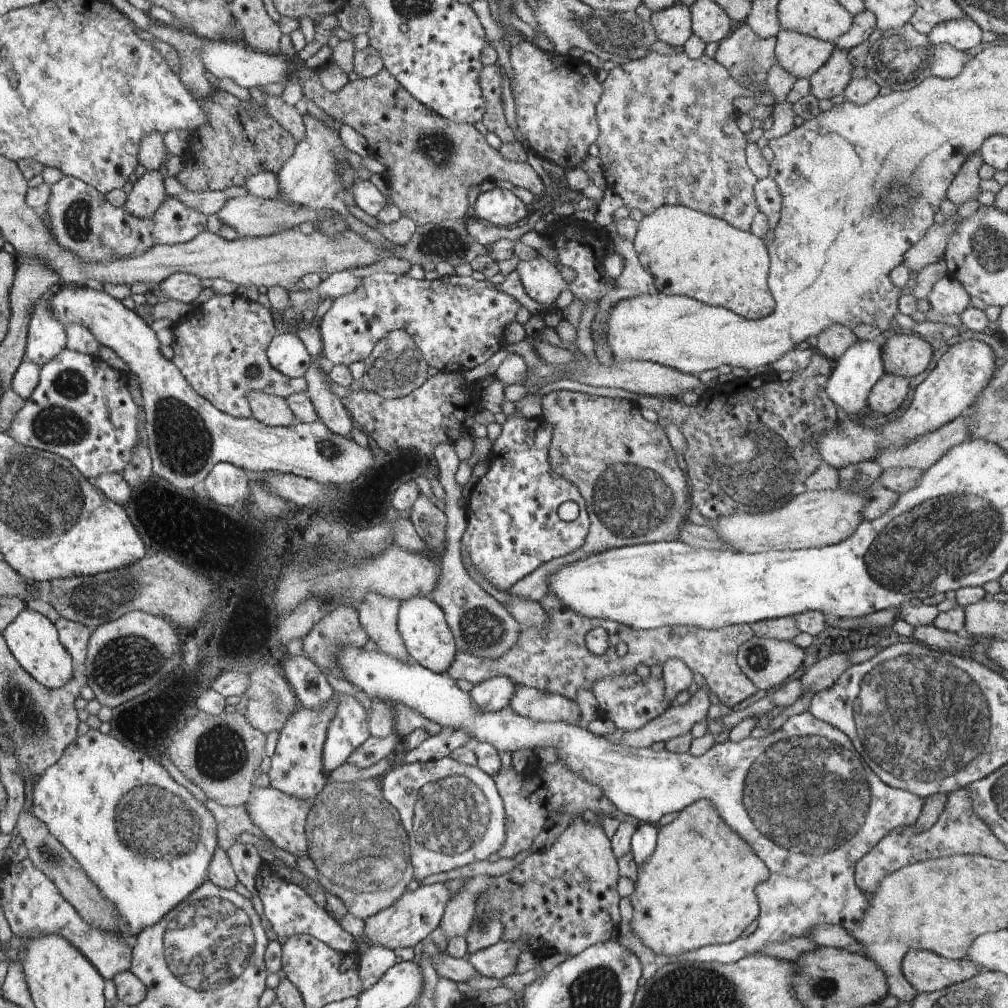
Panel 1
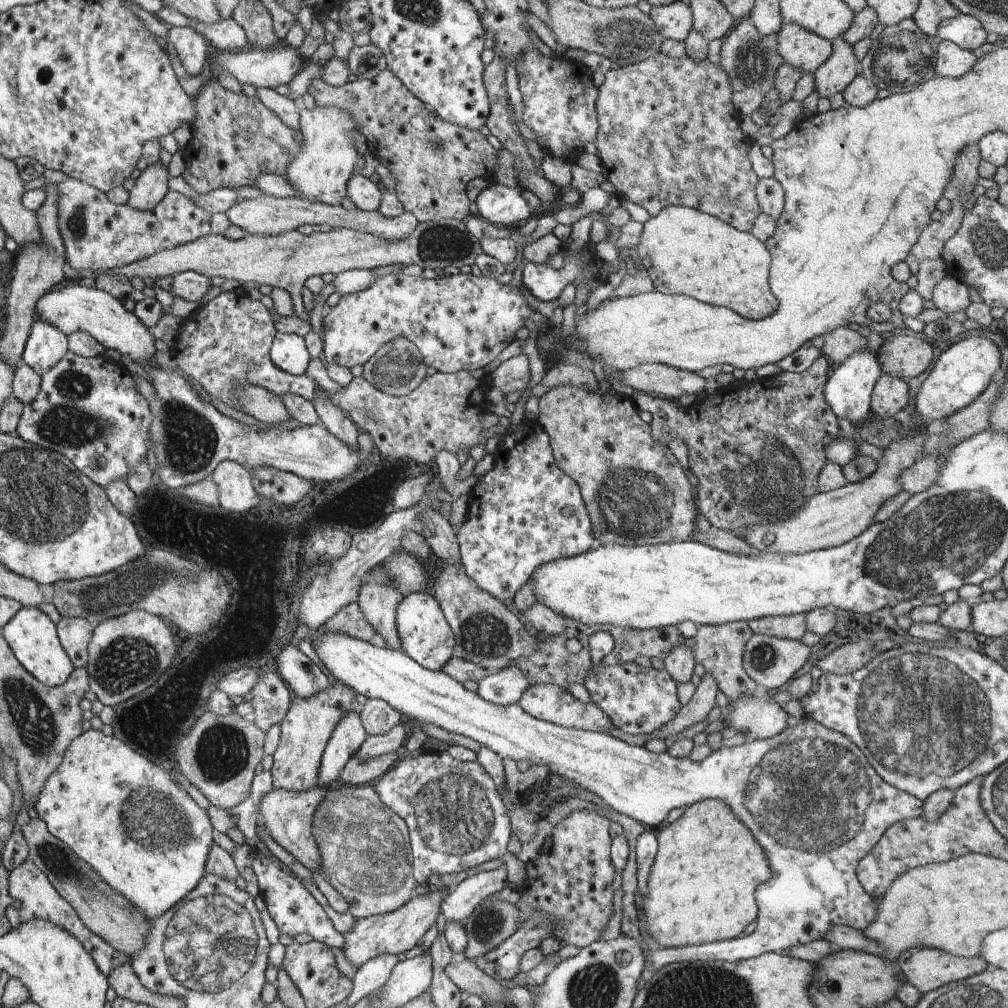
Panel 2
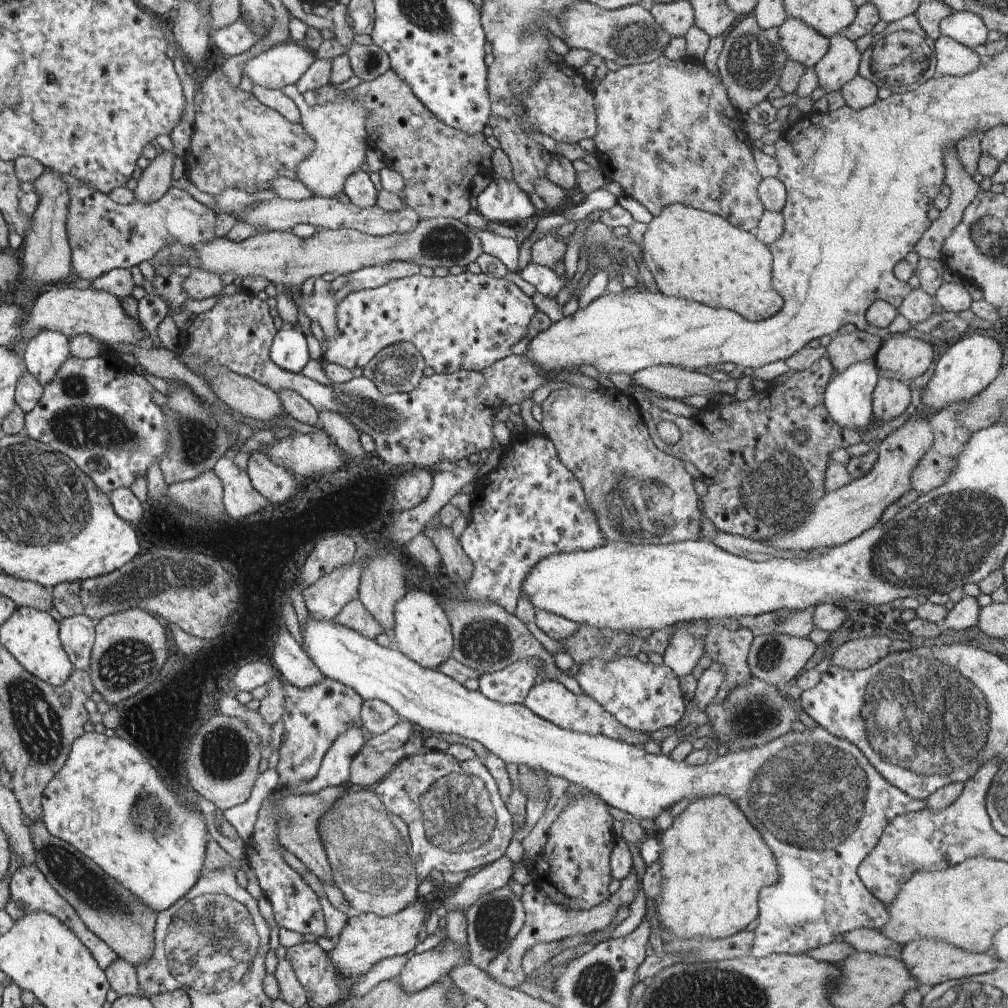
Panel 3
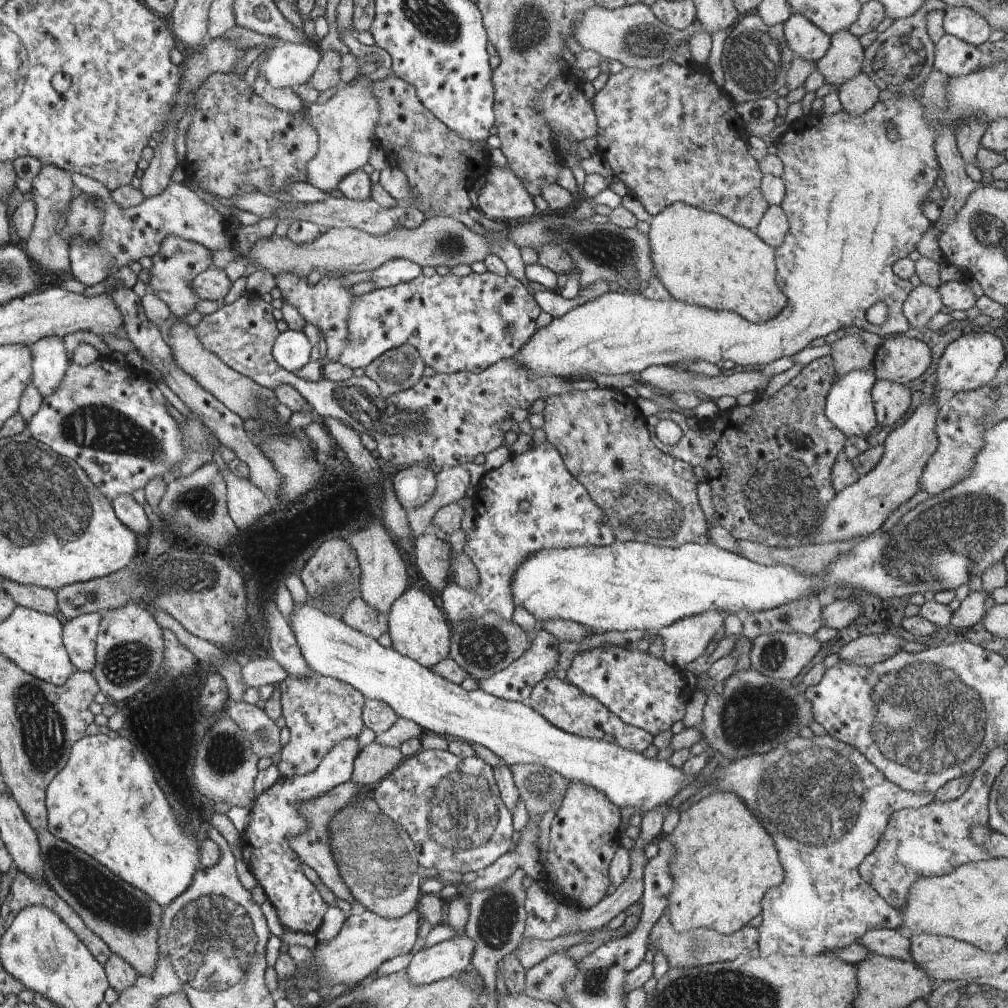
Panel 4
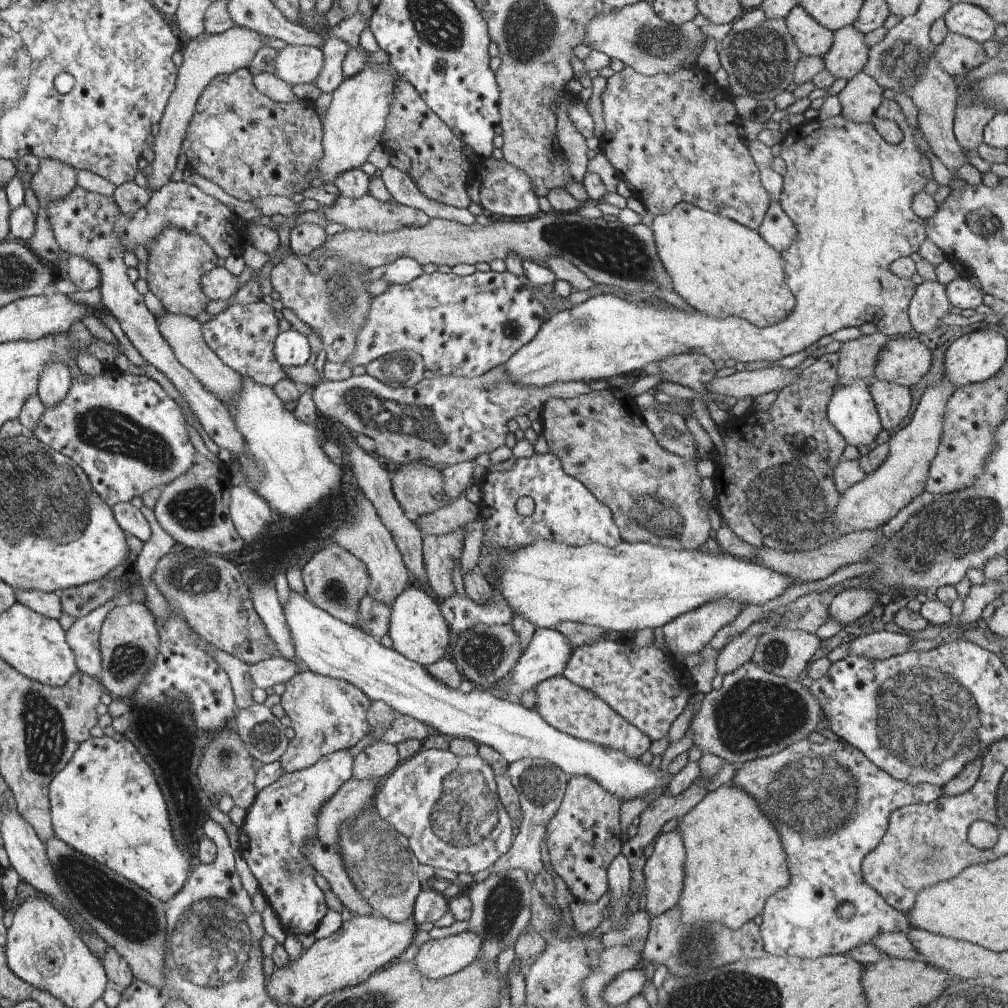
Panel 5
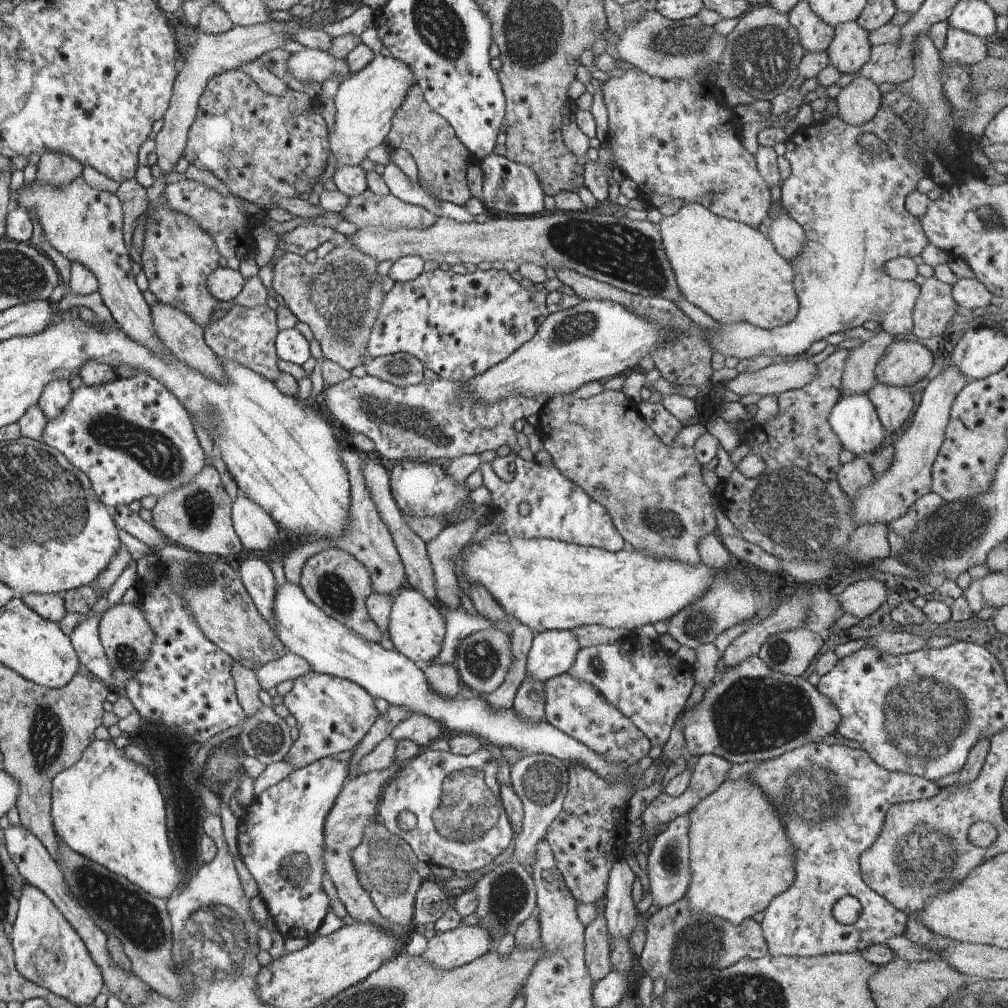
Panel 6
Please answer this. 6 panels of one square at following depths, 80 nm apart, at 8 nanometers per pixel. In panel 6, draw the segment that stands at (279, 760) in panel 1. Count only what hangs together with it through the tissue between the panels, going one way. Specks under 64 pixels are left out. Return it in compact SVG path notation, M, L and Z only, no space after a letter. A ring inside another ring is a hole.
M310 671L294 680L294 686L284 696L290 714L296 718L298 739L292 743L285 760L302 768L340 752L354 751L379 718L375 699L359 684L348 679Z

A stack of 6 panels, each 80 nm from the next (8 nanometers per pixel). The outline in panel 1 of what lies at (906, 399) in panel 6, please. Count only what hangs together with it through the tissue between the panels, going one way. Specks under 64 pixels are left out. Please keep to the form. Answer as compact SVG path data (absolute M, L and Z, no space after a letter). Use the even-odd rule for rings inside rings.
M885 373L870 391L867 400L868 408L874 412L880 412L880 414L896 412L904 404L904 400L910 392L908 384L907 378Z

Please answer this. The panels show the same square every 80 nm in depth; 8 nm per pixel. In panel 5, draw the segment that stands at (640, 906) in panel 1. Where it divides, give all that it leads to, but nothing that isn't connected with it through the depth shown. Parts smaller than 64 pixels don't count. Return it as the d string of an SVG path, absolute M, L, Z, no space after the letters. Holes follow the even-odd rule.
M729 783L708 792L681 818L678 829L686 849L685 877L677 904L684 924L715 922L732 930L739 929L761 914L768 898L791 881L787 854L779 832L760 808L759 802L742 787Z

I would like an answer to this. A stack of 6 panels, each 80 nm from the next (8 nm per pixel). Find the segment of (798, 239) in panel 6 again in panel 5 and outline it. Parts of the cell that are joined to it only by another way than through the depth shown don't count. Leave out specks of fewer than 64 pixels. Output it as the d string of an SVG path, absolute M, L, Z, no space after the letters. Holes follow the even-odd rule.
M779 198L771 199L766 216L758 228L760 236L780 254L794 242L797 226L784 212Z

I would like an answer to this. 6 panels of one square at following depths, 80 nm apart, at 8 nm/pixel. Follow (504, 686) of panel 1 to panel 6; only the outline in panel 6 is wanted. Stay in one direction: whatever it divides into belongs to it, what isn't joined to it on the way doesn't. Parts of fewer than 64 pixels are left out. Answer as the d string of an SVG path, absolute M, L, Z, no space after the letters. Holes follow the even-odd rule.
M552 629L533 638L527 656L527 677L541 681L568 672L581 649L571 629Z

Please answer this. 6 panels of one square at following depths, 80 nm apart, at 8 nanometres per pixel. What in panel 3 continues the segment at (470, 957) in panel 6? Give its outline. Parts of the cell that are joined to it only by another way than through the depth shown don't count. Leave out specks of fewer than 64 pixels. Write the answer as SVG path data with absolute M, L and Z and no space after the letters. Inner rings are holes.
M446 938L445 943L433 949L415 953L402 967L399 983L407 993L424 990L428 985L446 979L456 967L469 960L469 948Z

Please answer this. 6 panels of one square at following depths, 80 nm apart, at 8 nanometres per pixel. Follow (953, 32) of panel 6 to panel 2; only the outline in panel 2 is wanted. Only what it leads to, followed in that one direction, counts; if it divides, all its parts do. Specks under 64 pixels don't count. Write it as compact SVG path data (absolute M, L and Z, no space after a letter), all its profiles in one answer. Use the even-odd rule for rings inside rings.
M951 40L936 41L936 54L932 61L935 74L957 79L965 75L978 60L971 50L954 44Z

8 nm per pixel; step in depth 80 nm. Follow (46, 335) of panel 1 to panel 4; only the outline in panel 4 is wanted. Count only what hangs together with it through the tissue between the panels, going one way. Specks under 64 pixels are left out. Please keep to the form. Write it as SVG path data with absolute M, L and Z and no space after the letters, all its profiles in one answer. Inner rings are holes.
M44 337L30 345L33 354L32 384L44 397L56 392L70 368L61 337Z

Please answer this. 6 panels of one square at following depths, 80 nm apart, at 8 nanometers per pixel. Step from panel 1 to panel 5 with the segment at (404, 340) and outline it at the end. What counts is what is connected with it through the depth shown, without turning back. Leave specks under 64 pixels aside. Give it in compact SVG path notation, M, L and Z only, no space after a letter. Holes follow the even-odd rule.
M407 350L378 357L365 367L366 373L379 381L387 380L387 385L393 388L413 387L424 379L426 369L421 356Z

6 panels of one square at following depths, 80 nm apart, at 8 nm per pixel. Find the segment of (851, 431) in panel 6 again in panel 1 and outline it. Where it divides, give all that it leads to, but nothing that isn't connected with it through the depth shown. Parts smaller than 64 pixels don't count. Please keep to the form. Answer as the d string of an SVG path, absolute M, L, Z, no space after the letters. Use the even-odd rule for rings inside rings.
M857 340L837 361L825 386L827 395L835 404L836 408L842 408L848 416L860 417L868 408L868 397L870 391L882 375L885 368L882 358L882 346L872 344L872 341Z

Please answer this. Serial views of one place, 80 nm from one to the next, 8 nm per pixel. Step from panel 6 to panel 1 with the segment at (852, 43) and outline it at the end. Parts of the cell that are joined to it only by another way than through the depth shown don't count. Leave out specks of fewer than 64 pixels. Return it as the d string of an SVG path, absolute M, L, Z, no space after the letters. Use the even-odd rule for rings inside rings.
M836 46L828 62L821 66L809 78L811 92L818 98L834 98L842 94L852 80L854 64L850 60L849 51Z

